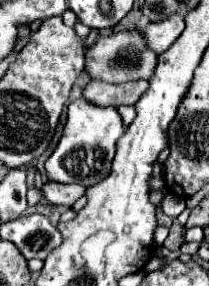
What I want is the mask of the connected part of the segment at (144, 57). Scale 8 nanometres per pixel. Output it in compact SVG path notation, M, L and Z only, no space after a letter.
M139 29L133 31L121 31L109 37L101 37L95 45L87 49L87 65L91 77L99 77L109 83L121 83L121 81L135 81L135 79L149 79L149 75L155 69L157 55L145 47L143 37L139 35Z

